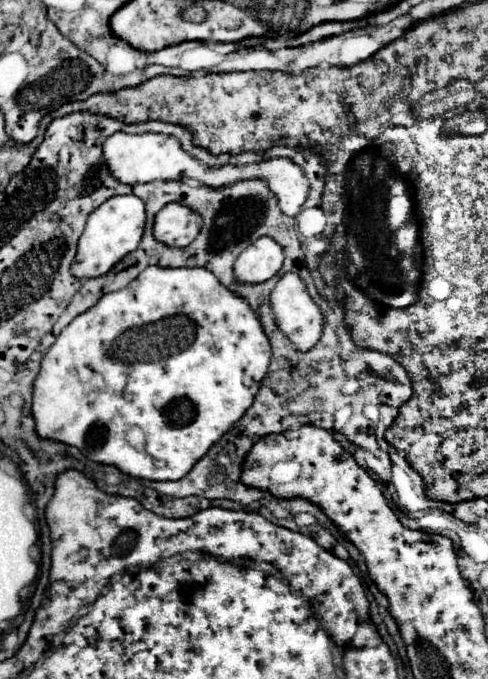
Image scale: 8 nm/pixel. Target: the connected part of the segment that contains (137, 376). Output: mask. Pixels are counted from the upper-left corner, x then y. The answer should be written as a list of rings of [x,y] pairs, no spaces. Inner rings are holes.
[[[147,266],[129,286],[105,294],[93,308],[79,314],[57,338],[57,342],[49,348],[43,358],[41,372],[35,380],[33,390],[33,416],[37,424],[37,434],[41,438],[53,438],[71,446],[77,446],[89,460],[101,464],[115,464],[121,472],[131,474],[135,478],[145,480],[179,480],[183,478],[205,454],[207,450],[247,412],[253,404],[253,398],[263,382],[271,358],[271,344],[269,336],[265,334],[257,312],[249,306],[243,296],[237,296],[227,286],[223,286],[215,274],[203,266],[195,268],[161,268],[161,266]],[[138,427],[145,434],[145,448],[138,450],[131,448],[126,439],[127,432]]]

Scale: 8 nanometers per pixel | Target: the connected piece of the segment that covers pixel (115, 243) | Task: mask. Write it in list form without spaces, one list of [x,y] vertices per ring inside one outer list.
[[[135,194],[113,196],[103,202],[97,210],[91,212],[85,232],[79,238],[79,250],[71,266],[73,276],[77,278],[97,278],[107,274],[123,256],[133,252],[145,230],[145,204]]]

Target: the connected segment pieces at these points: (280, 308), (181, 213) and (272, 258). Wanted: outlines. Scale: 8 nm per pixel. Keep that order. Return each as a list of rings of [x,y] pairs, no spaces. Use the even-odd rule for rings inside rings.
[[[289,272],[289,274],[283,274],[279,278],[275,290],[271,292],[271,308],[273,308],[273,314],[275,314],[277,326],[289,338],[293,348],[305,352],[305,350],[309,350],[317,344],[317,340],[321,338],[321,328],[323,328],[323,312],[315,304],[315,300],[309,296],[305,282],[299,278],[299,274]]]
[[[181,202],[167,204],[153,224],[153,234],[159,242],[169,246],[189,246],[201,230],[201,216]]]
[[[261,236],[239,254],[235,262],[235,278],[249,284],[265,282],[281,270],[283,258],[283,250],[273,238]]]

